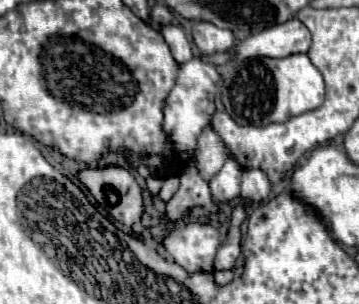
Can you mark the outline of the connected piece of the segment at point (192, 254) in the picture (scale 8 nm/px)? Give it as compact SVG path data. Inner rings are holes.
M179 224L181 228L171 230L163 248L173 260L183 266L187 272L195 270L213 270L213 258L221 246L221 234L211 224Z

